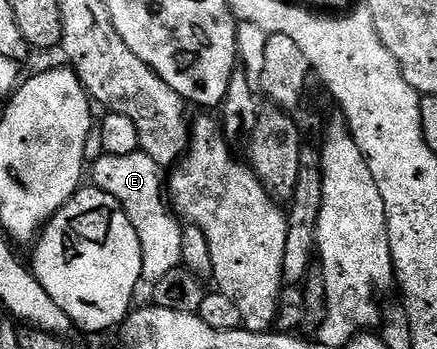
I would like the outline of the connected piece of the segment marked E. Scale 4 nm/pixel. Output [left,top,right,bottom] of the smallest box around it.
[89,151,184,286]

